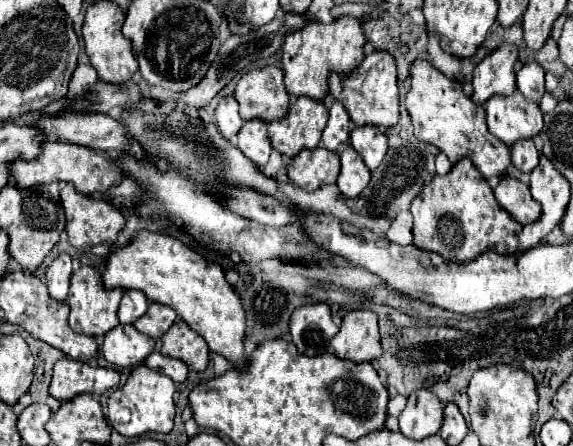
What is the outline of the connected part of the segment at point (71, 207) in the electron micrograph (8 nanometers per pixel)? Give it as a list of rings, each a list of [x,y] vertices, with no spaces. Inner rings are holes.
[[[64,184],[60,190],[60,200],[66,212],[66,232],[68,240],[76,248],[88,248],[96,244],[114,244],[118,232],[124,228],[124,216],[106,200],[96,200],[92,196],[82,196],[72,184]]]

